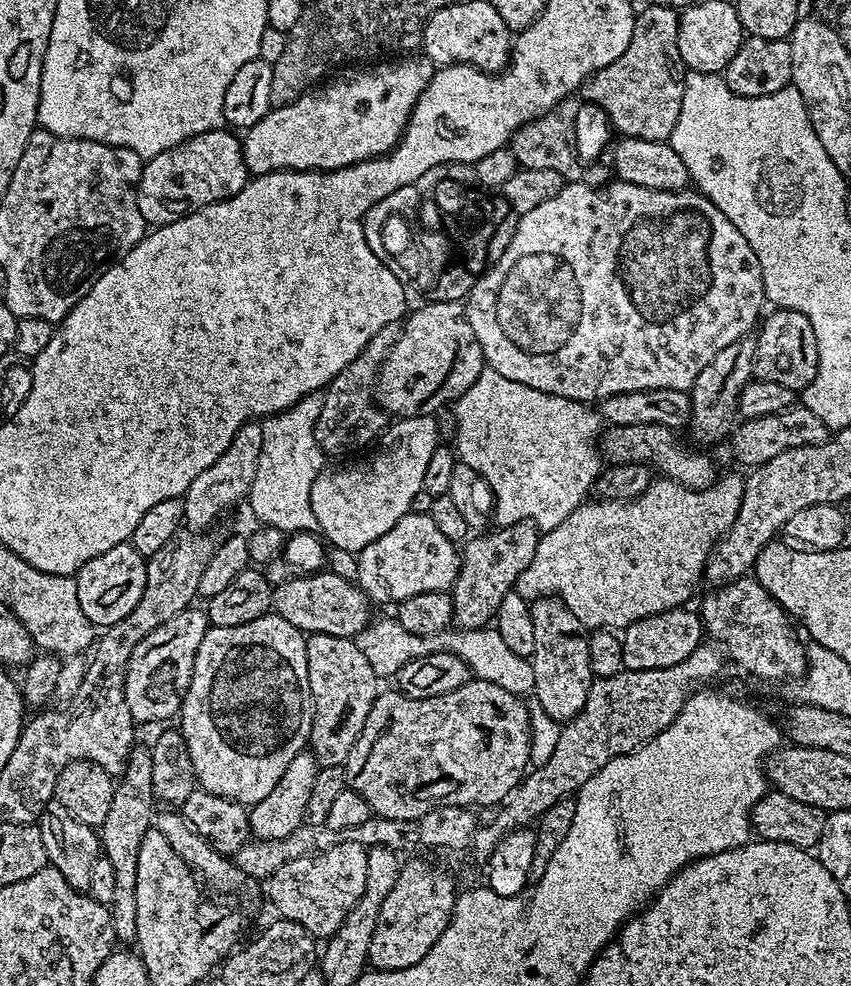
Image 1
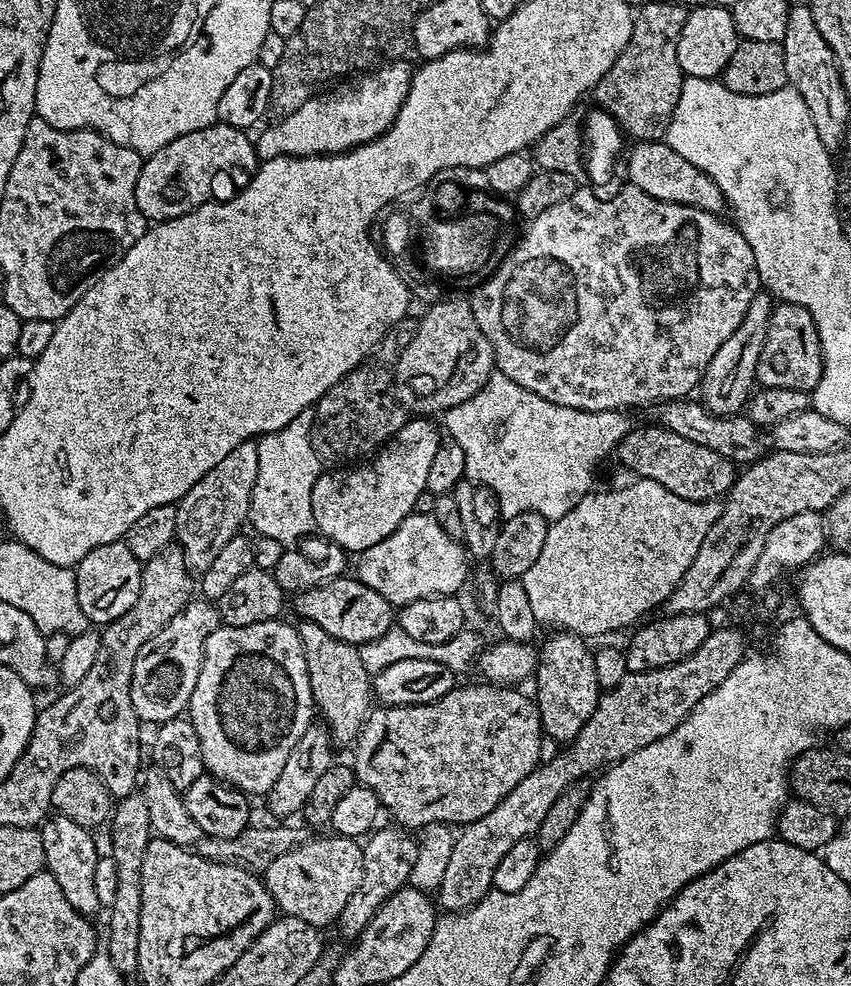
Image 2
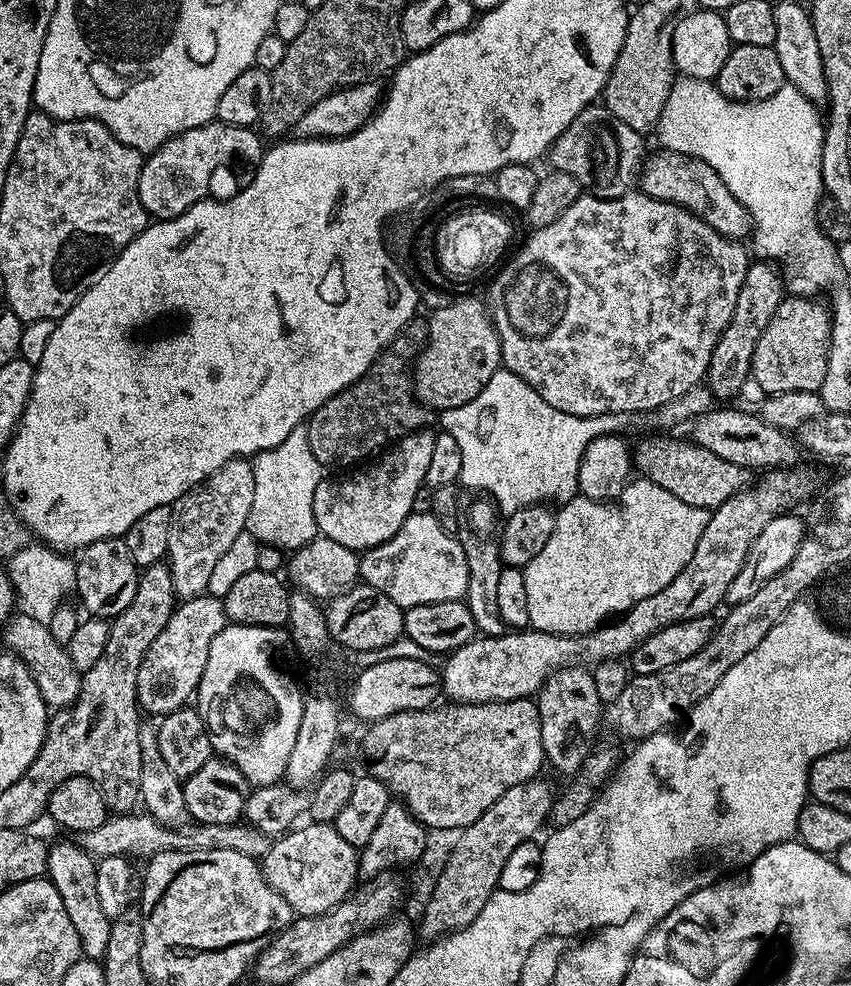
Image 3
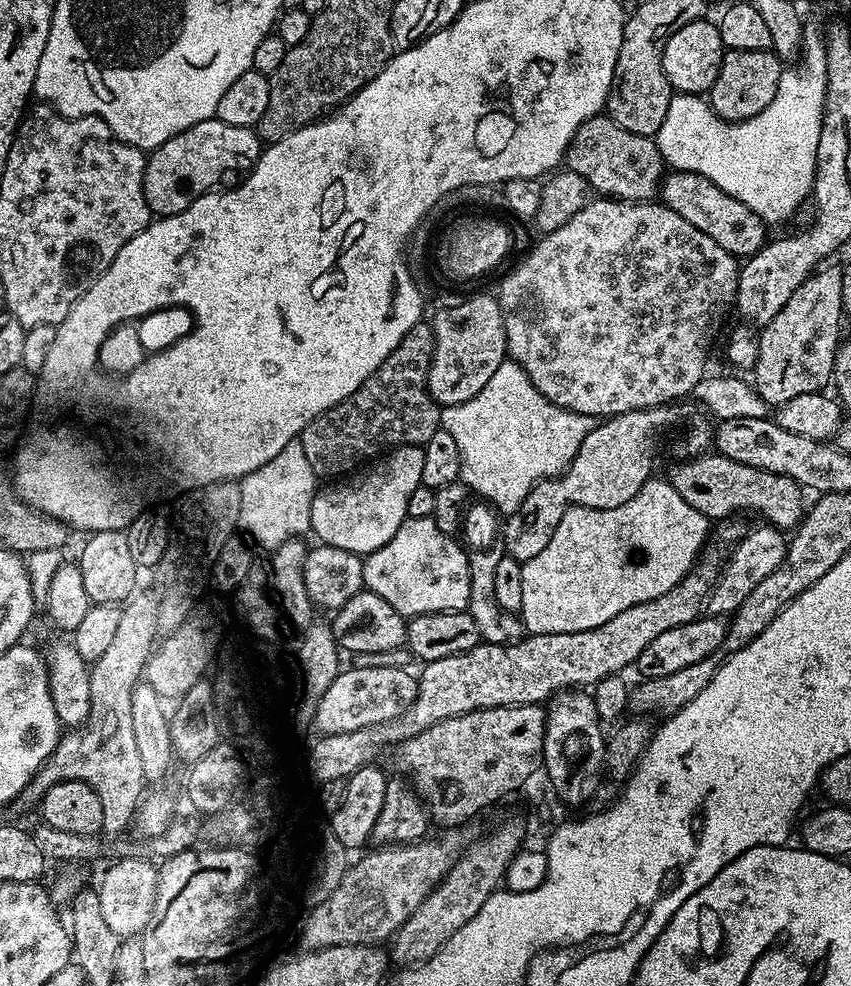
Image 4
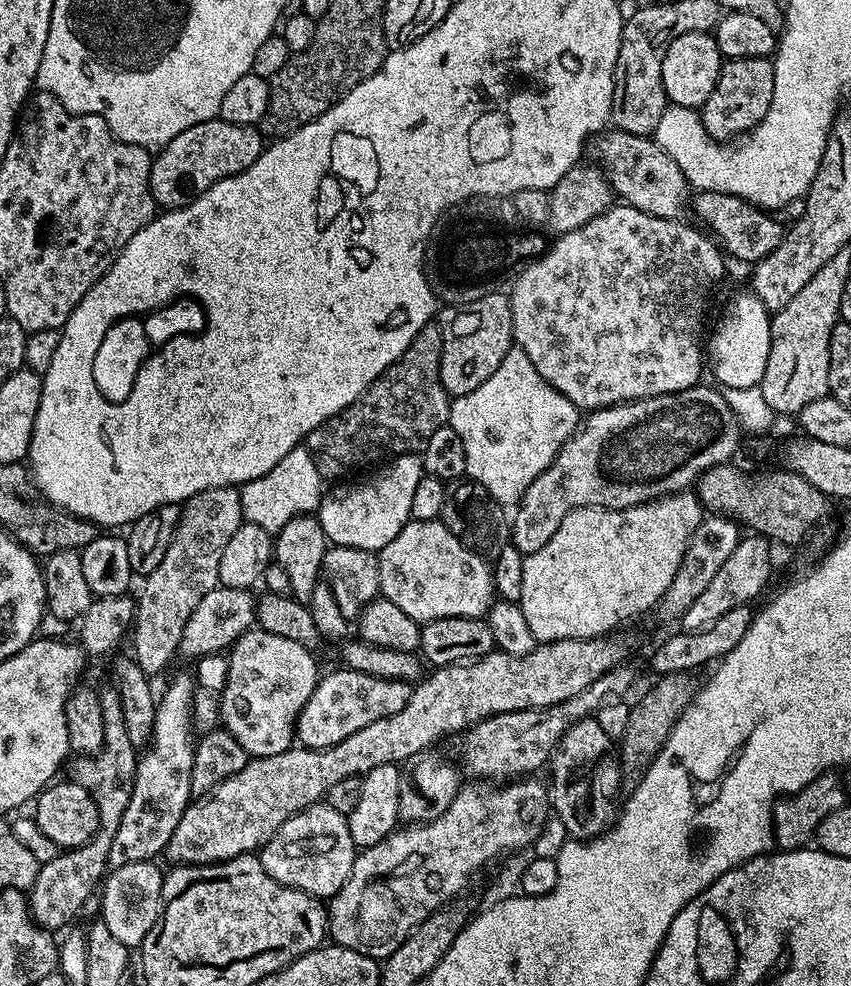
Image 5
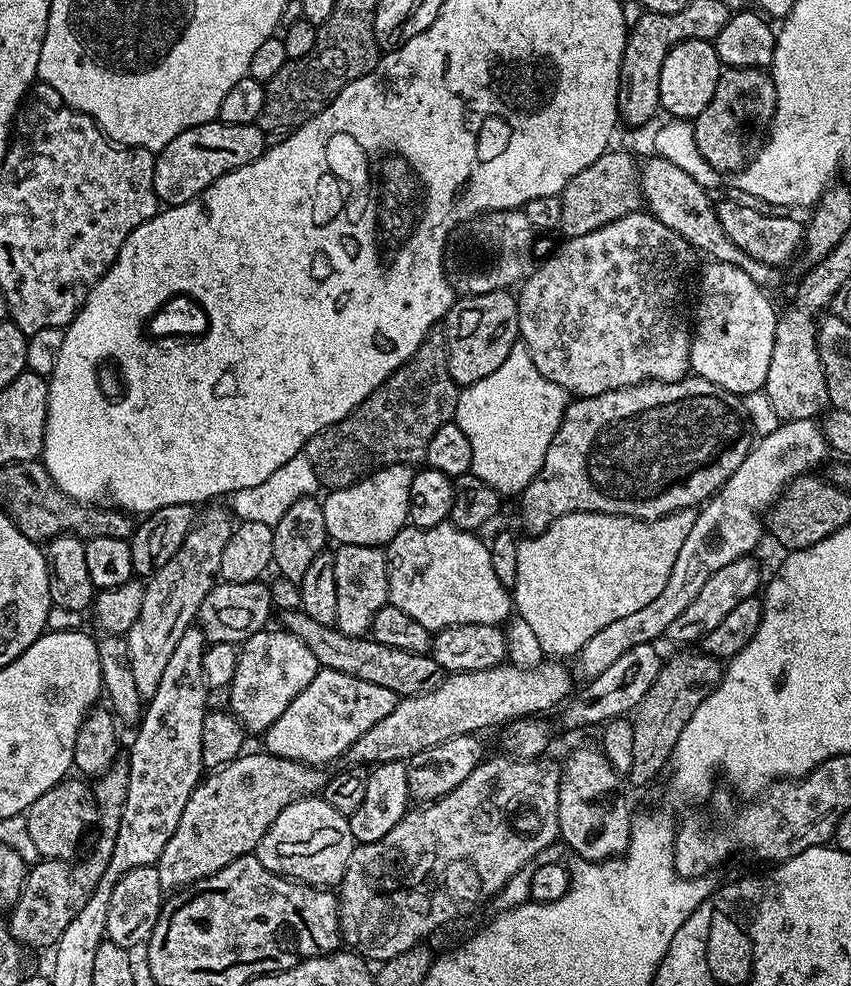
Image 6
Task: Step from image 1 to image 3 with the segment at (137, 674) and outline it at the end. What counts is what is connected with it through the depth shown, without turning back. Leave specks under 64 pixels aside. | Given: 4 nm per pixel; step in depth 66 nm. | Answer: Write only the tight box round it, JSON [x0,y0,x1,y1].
[136,596,229,718]

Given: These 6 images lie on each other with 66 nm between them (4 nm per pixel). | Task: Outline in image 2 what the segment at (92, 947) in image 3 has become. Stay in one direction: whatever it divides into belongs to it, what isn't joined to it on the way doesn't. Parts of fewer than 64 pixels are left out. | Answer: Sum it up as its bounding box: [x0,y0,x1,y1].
[39,814,102,918]

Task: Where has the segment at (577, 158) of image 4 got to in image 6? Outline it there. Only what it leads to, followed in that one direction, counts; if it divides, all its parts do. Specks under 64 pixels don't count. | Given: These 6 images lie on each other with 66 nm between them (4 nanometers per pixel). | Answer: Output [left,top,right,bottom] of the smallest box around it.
[638,154,774,286]

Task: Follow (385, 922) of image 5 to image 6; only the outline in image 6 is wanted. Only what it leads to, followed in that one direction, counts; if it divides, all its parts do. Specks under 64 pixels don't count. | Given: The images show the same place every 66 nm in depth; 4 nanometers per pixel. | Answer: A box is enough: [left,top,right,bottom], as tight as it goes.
[338,756,561,962]

